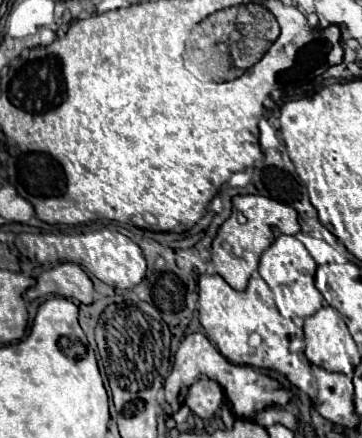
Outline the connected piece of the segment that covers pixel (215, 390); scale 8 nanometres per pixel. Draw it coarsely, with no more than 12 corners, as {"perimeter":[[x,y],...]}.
{"perimeter":[[201,377],[191,385],[185,403],[209,419],[221,407],[217,381]]}

